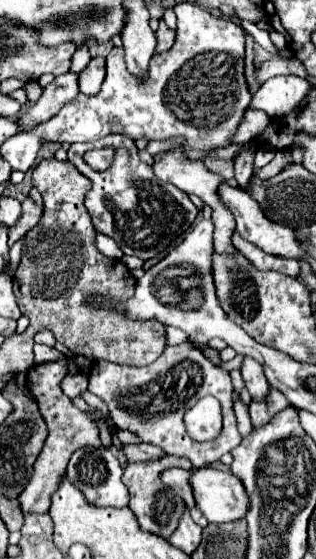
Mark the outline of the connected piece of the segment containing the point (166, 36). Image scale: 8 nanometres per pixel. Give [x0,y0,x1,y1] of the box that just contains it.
[156,19,176,53]

